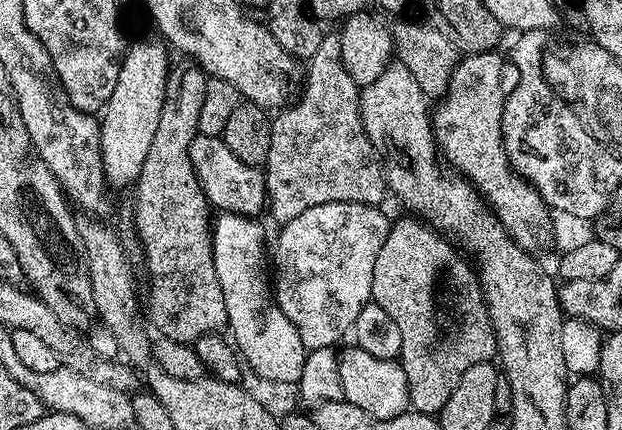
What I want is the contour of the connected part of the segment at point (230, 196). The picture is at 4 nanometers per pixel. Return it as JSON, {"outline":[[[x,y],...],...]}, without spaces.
{"outline":[[[196,134],[189,144],[189,160],[208,202],[216,211],[241,214],[246,218],[255,218],[259,213],[264,213],[267,189],[264,171],[258,166],[250,166],[243,160],[237,160],[237,156],[229,152],[222,137]]]}

